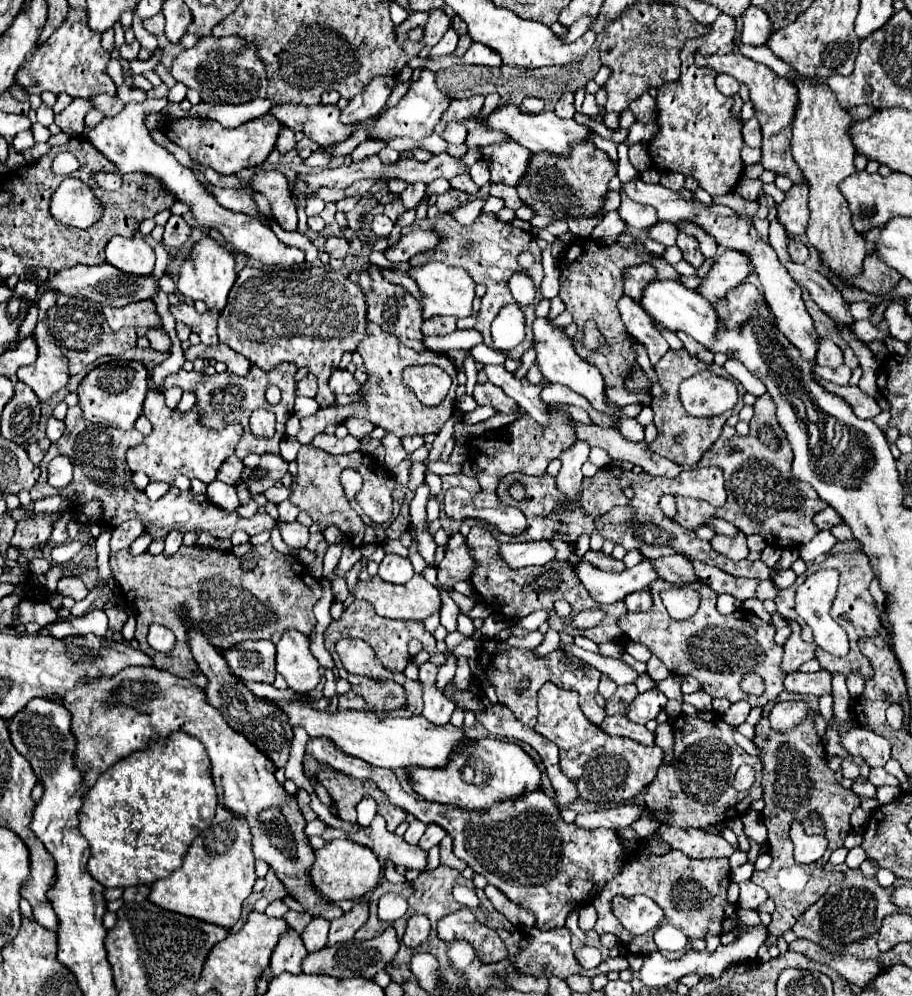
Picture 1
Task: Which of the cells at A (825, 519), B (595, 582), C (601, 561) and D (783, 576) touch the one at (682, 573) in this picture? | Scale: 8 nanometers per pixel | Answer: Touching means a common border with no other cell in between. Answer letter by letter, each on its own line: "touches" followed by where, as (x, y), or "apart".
A: apart
B: touches (655, 568)
C: apart
D: apart

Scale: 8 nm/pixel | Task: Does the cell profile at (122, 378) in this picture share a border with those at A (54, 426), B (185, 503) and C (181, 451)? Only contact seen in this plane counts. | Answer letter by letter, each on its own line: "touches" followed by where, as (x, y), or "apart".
A: apart
B: touches (102, 423)
C: touches (143, 400)

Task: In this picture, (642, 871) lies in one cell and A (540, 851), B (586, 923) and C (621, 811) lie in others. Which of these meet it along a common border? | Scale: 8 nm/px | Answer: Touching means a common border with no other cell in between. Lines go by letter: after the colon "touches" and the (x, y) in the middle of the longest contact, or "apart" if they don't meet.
A: touches (614, 877)
B: touches (596, 915)
C: apart

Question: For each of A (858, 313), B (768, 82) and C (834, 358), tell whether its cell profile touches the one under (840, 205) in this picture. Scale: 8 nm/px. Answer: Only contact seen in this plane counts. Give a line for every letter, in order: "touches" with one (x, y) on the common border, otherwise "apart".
A: apart
B: touches (792, 135)
C: apart

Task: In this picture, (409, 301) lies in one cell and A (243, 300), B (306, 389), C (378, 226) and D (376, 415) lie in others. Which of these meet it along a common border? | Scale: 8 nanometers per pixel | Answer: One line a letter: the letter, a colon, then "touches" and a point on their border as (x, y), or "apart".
A: touches (366, 309)
B: apart
C: apart
D: touches (387, 332)

